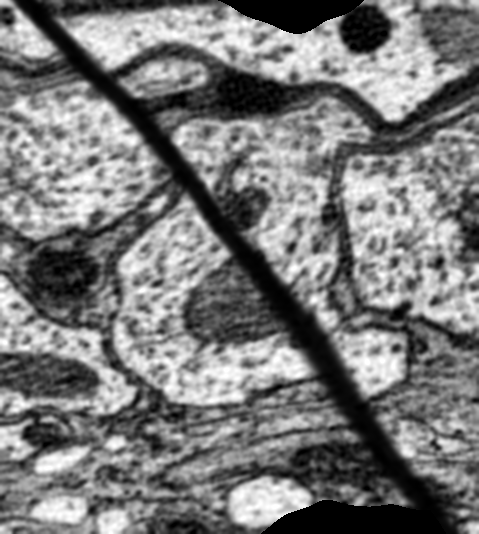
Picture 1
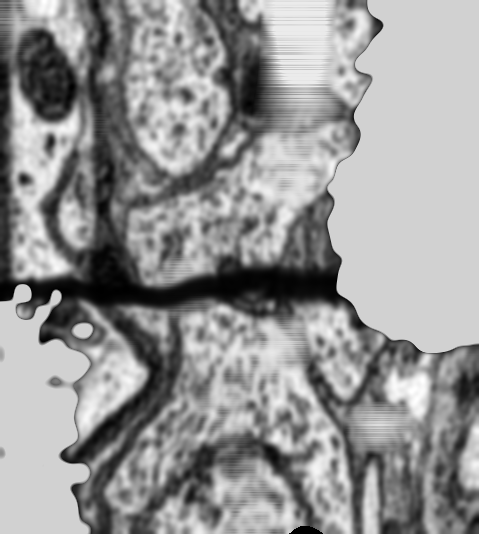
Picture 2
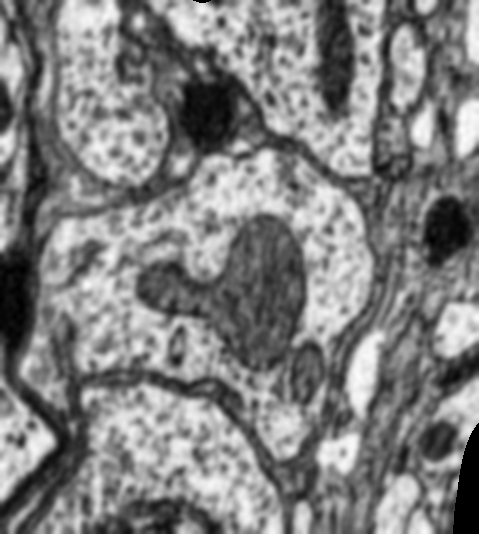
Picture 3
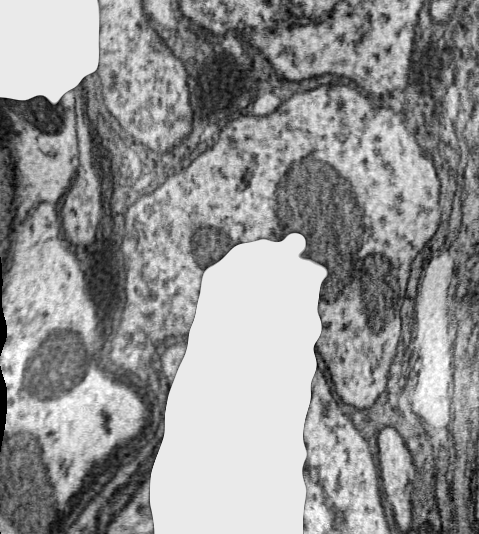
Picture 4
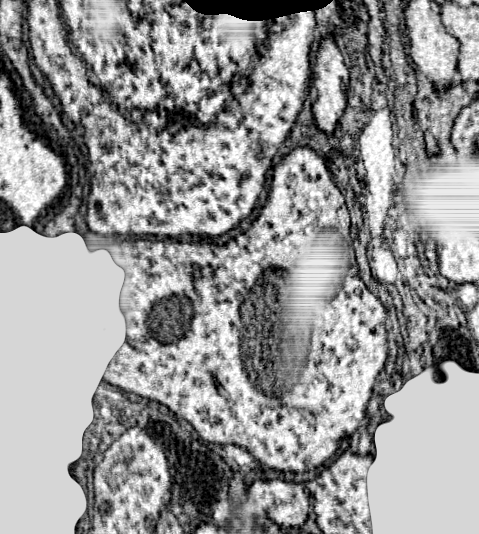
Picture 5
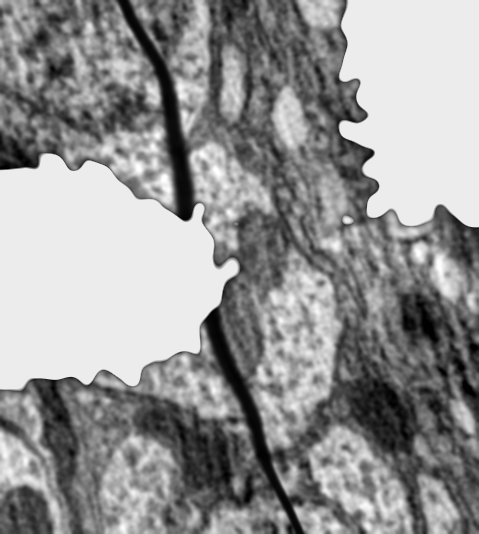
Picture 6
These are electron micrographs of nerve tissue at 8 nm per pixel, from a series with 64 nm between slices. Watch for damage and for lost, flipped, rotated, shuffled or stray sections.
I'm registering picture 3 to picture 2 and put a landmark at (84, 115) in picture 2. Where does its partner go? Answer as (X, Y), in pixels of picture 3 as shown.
(21, 133)

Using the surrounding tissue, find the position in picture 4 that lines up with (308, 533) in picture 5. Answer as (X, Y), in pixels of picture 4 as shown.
(320, 18)

